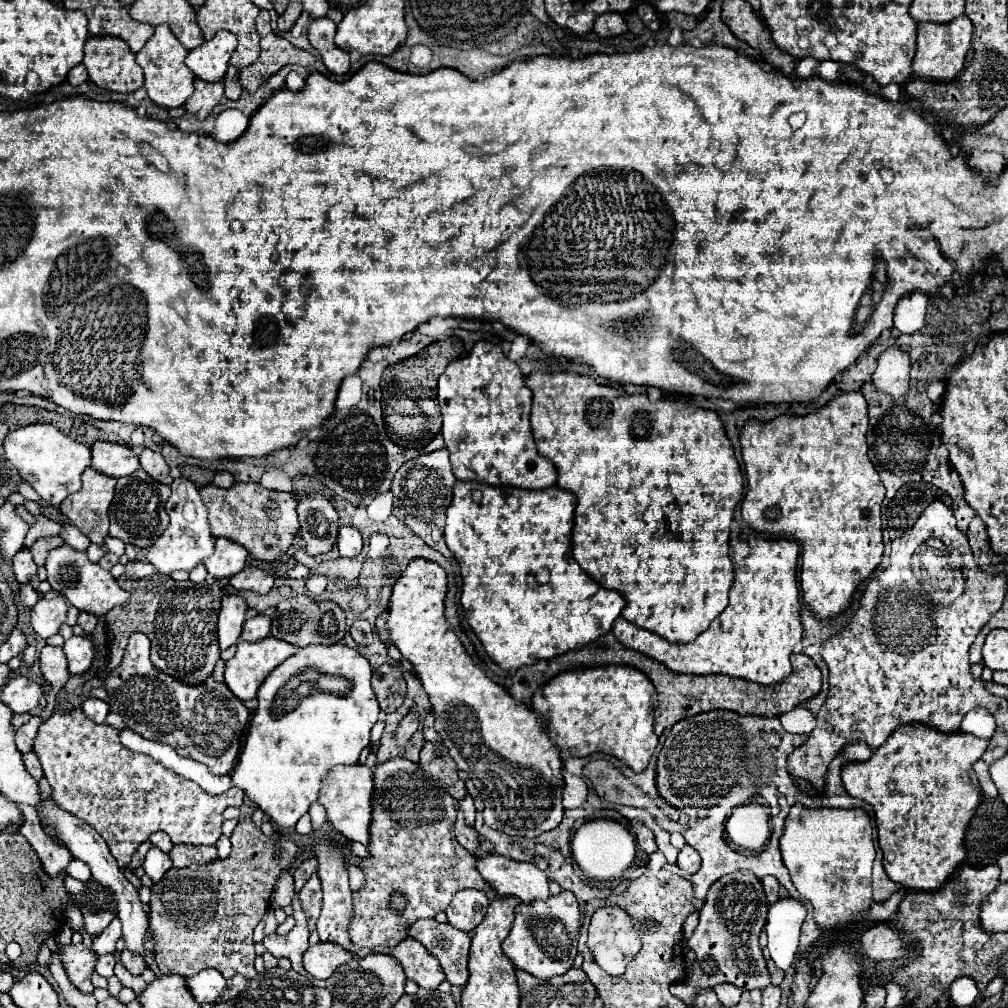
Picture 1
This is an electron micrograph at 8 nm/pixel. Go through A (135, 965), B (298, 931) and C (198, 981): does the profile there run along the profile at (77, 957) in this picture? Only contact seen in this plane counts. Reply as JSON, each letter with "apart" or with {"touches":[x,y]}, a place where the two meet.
{"A":"apart","B":"apart","C":"apart"}

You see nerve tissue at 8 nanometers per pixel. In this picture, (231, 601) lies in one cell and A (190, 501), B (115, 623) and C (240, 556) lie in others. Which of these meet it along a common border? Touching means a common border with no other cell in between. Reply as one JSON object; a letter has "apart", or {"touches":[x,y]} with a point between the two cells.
{"A":"apart","B":{"touches":[216,624]},"C":"apart"}

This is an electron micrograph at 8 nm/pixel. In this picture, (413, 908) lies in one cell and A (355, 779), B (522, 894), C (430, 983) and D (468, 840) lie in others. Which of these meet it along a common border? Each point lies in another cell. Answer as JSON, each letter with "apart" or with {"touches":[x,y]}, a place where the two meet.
{"A":{"touches":[371,807]},"B":{"touches":[479,872]},"C":{"touches":[398,943]},"D":{"touches":[459,842]}}

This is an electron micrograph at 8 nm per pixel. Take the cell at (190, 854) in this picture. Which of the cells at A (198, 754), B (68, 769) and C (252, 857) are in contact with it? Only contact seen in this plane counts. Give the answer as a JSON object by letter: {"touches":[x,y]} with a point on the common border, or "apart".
{"A":"apart","B":{"touches":[193,845]},"C":{"touches":[194,863]}}

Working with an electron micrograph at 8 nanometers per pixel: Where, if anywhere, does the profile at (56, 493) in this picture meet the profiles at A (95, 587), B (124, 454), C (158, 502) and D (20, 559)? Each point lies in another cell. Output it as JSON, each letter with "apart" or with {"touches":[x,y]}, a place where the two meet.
{"A":"apart","B":{"touches":[91,457]},"C":"apart","D":"apart"}

